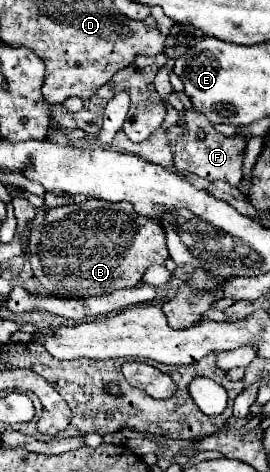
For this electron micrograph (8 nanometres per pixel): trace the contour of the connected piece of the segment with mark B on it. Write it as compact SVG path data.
M84 199L72 207L54 207L44 223L30 231L28 255L34 277L56 297L92 297L112 293L136 285L150 265L166 265L168 249L164 247L164 231L150 219L138 219L130 203L104 203L100 199Z

